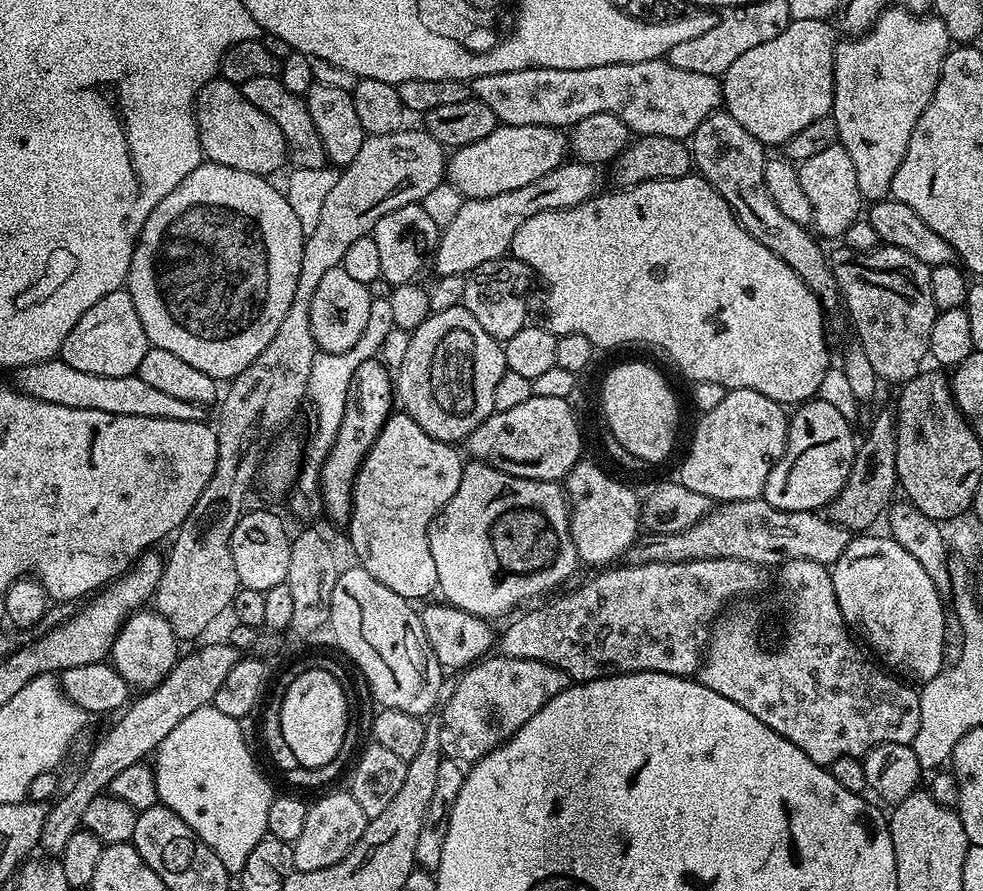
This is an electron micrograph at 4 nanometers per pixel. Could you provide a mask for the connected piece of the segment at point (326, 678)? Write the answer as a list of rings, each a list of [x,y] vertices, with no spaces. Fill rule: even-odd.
[[[310,669],[294,678],[283,698],[282,737],[294,750],[299,767],[326,766],[342,749],[348,726],[346,694],[338,679],[326,670]]]

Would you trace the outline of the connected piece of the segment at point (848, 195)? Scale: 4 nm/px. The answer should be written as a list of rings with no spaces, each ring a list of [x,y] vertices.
[[[839,143],[834,146],[826,146],[826,150],[814,154],[814,158],[799,161],[798,171],[802,191],[806,193],[806,198],[809,199],[812,207],[811,227],[821,237],[843,237],[844,231],[862,216],[862,208],[860,212],[862,197],[858,190],[858,174],[854,174],[854,161],[850,158],[850,154]]]

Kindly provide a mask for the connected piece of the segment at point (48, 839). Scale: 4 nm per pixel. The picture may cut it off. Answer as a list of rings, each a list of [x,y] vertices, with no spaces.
[[[230,642],[223,643],[208,644],[205,648],[190,653],[189,656],[188,653],[181,655],[161,684],[141,691],[140,697],[137,700],[135,697],[115,717],[116,725],[93,746],[80,777],[69,786],[68,793],[66,788],[63,794],[57,795],[51,801],[46,822],[42,822],[39,843],[41,849],[45,848],[48,851],[45,853],[62,852],[70,836],[83,825],[86,806],[90,806],[90,802],[94,802],[94,798],[107,789],[109,782],[119,772],[126,770],[126,766],[141,763],[146,758],[144,756],[149,757],[155,753],[156,748],[166,738],[166,734],[170,734],[170,730],[174,730],[174,726],[178,726],[182,718],[194,714],[194,710],[209,707],[210,702],[218,694],[218,686],[222,686],[226,674],[230,674],[230,670],[234,670],[234,666],[242,659],[241,649],[234,647]]]

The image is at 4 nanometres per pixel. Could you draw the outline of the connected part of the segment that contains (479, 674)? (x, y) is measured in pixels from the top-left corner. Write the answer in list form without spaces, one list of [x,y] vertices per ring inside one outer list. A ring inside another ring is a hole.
[[[499,654],[471,665],[461,676],[452,697],[443,701],[444,713],[438,716],[440,751],[447,759],[461,762],[478,761],[499,748],[570,683],[567,674],[546,662]]]

